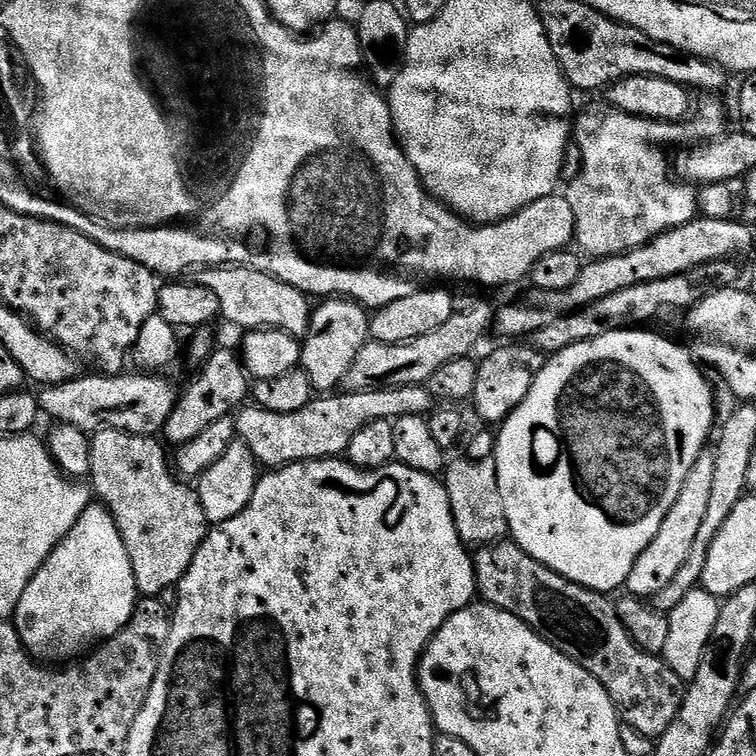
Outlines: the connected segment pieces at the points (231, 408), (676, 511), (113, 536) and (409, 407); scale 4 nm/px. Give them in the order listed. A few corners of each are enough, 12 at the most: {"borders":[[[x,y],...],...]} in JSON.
{"borders":[[[217,347],[179,393],[162,433],[198,438],[249,399],[233,349]],[[714,451],[690,466],[626,588],[657,596],[694,547],[714,491]],[[93,502],[26,586],[37,661],[72,662],[137,599],[122,534]],[[425,385],[244,406],[239,443],[275,470],[343,457],[362,426],[424,416]]]}

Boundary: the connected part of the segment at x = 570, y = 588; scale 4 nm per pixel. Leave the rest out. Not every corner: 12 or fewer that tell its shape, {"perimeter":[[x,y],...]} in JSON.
{"perimeter":[[514,542],[477,552],[483,603],[598,678],[658,738],[686,684],[607,595]]}

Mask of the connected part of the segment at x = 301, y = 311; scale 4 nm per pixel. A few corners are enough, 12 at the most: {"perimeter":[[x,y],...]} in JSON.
{"perimeter":[[203,269],[220,316],[239,330],[308,332],[309,297],[276,276]]}

